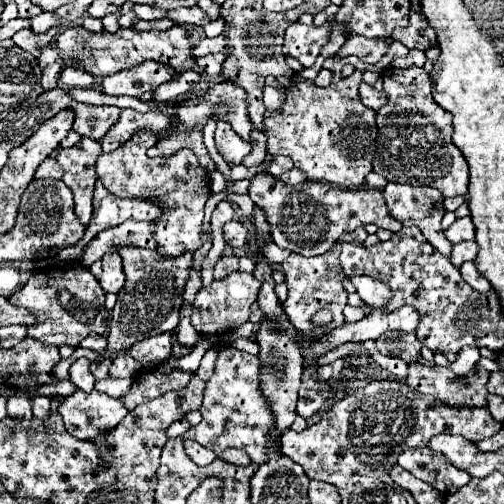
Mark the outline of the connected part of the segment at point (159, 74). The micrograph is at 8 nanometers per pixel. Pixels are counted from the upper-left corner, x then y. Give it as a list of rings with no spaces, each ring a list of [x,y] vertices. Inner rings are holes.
[[[147,61],[139,67],[119,71],[115,75],[109,75],[101,81],[99,89],[107,95],[131,95],[141,97],[147,91],[155,91],[161,83],[167,83],[175,79],[175,71],[171,67],[163,67],[163,63]]]

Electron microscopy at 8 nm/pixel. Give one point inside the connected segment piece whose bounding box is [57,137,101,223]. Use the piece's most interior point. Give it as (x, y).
(78, 162)

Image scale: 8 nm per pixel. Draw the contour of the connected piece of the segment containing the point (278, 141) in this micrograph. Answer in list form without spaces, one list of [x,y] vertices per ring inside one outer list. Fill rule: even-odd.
[[[355,71],[351,77],[343,77],[327,87],[317,87],[311,81],[299,81],[285,87],[285,103],[279,113],[265,117],[263,129],[267,137],[267,153],[269,155],[287,155],[293,159],[295,167],[305,171],[311,181],[327,181],[337,187],[353,189],[365,183],[365,175],[373,169],[373,153],[375,153],[375,113],[365,107],[359,99],[357,87],[361,83],[361,71]]]

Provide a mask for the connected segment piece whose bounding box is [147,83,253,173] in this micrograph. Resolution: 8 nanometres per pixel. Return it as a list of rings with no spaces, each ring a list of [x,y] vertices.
[[[217,83],[215,89],[209,89],[205,95],[201,97],[195,97],[195,99],[185,99],[181,103],[177,103],[177,111],[173,113],[175,117],[175,127],[171,131],[167,131],[167,139],[159,139],[155,147],[151,147],[147,151],[149,157],[167,157],[167,155],[173,155],[175,151],[183,149],[183,147],[189,147],[199,159],[201,159],[201,165],[205,169],[209,169],[211,173],[211,165],[209,165],[209,155],[207,155],[207,149],[203,145],[203,127],[207,125],[205,121],[215,117],[215,119],[221,119],[221,121],[229,121],[233,123],[233,129],[239,137],[243,139],[249,139],[249,133],[253,129],[253,123],[249,119],[249,113],[247,113],[247,93],[233,85],[233,83]]]

